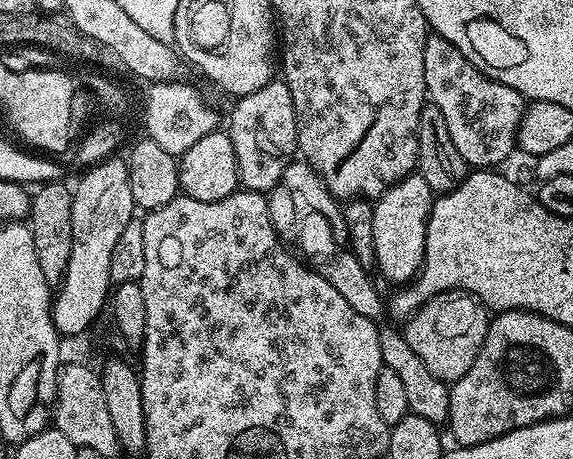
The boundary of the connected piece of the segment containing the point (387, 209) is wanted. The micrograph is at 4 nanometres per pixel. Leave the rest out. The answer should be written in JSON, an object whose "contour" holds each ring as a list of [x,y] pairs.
{"contour":[[[419,172],[406,175],[402,180],[398,180],[379,198],[375,199],[372,207],[372,231],[374,232],[374,252],[376,260],[375,269],[380,269],[380,274],[388,282],[400,282],[396,284],[407,284],[419,274],[424,263],[424,253],[426,252],[426,232],[428,231],[428,217],[432,211],[434,195],[430,184]]]}

